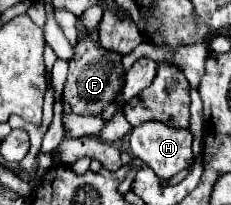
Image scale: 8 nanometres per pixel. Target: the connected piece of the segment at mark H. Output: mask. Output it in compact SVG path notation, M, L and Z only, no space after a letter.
M144 122L142 126L132 128L130 132L130 150L136 158L142 158L148 162L148 166L160 176L160 178L172 178L184 168L190 168L194 162L192 154L192 134L190 130L174 128L164 122Z

